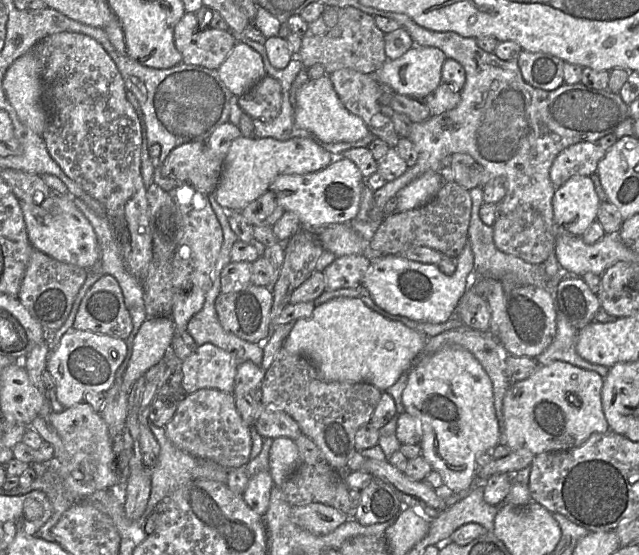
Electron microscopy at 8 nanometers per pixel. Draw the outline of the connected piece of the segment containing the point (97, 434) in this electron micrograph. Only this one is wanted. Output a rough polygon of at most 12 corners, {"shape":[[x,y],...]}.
{"shape":[[81,402],[52,411],[65,461],[61,477],[71,504],[118,483],[112,438]]}

